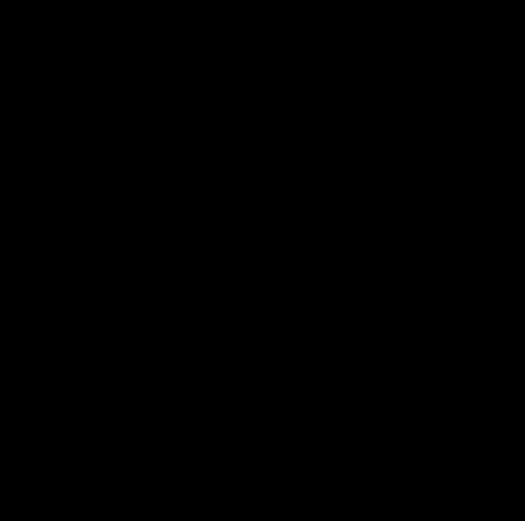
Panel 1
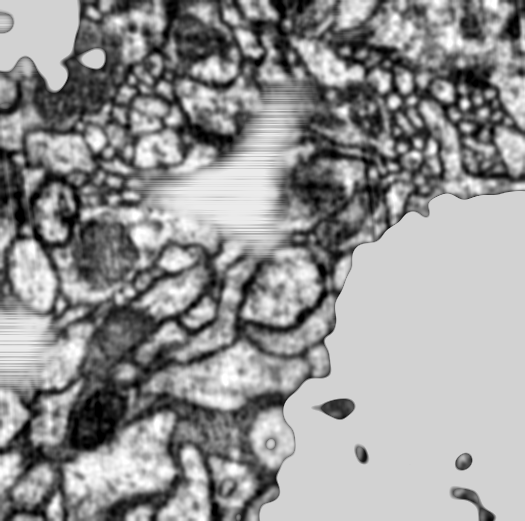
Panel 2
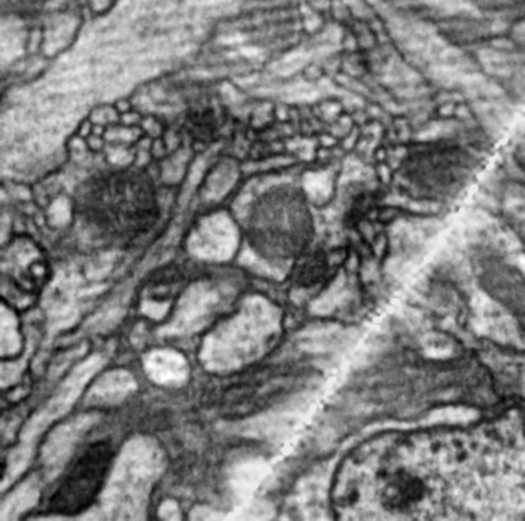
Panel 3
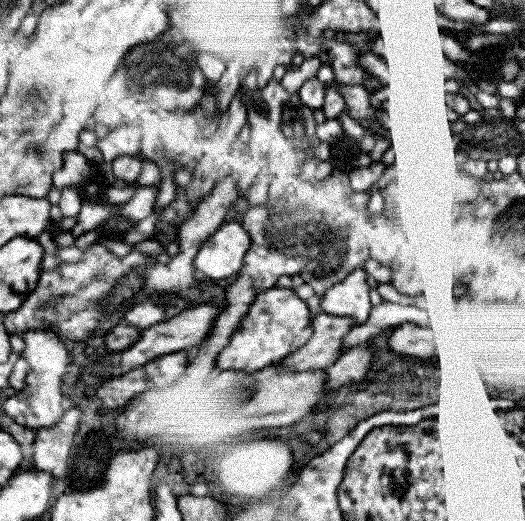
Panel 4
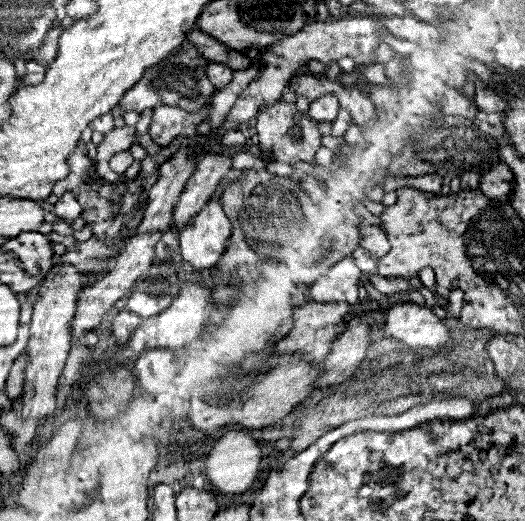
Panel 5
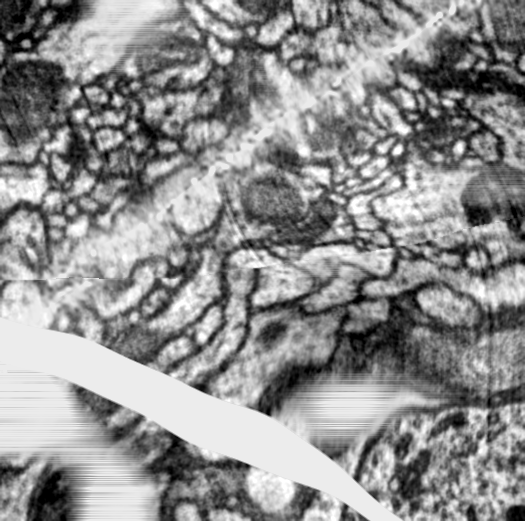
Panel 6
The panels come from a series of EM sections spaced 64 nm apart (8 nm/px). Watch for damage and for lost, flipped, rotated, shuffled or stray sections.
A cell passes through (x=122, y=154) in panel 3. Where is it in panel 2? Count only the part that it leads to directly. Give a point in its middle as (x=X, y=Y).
(x=140, y=124)

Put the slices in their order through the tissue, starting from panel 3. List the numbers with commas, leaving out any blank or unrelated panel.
3, 5, 4, 6, 2

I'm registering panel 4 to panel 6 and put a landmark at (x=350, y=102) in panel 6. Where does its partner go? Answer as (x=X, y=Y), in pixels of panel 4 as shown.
(x=333, y=112)

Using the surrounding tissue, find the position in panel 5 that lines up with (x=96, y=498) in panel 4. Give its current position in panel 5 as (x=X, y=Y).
(x=86, y=514)

